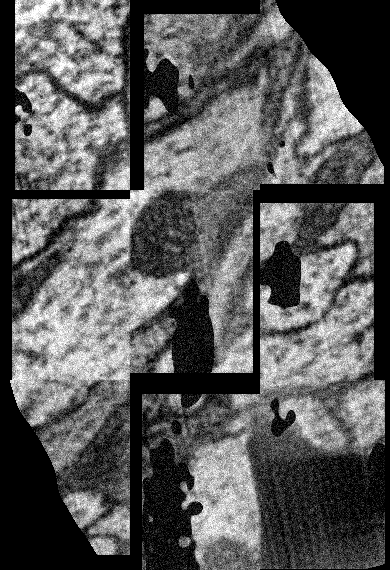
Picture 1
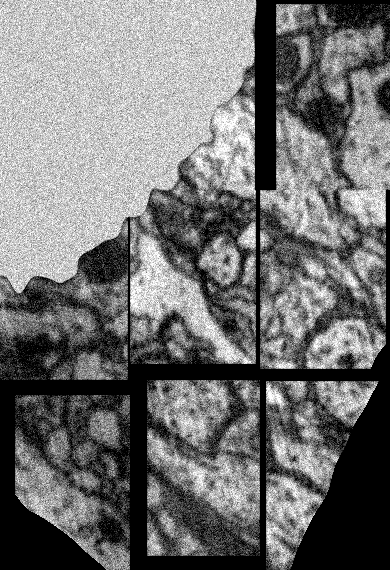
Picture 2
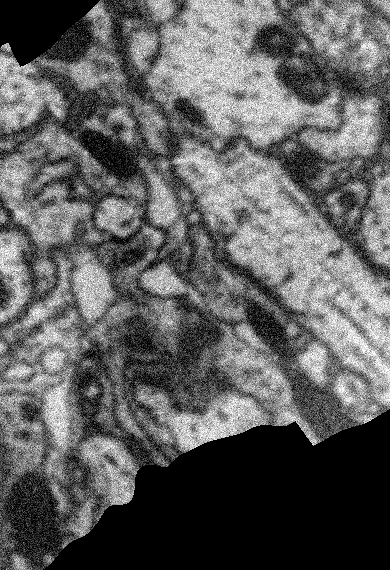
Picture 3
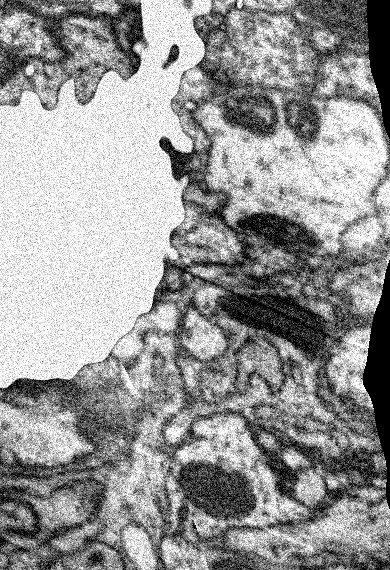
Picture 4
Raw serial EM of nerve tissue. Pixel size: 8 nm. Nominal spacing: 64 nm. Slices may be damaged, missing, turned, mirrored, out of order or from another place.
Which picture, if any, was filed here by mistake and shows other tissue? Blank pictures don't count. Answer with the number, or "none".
1

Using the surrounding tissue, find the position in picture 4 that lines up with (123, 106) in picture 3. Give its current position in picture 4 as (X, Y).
(318, 280)

